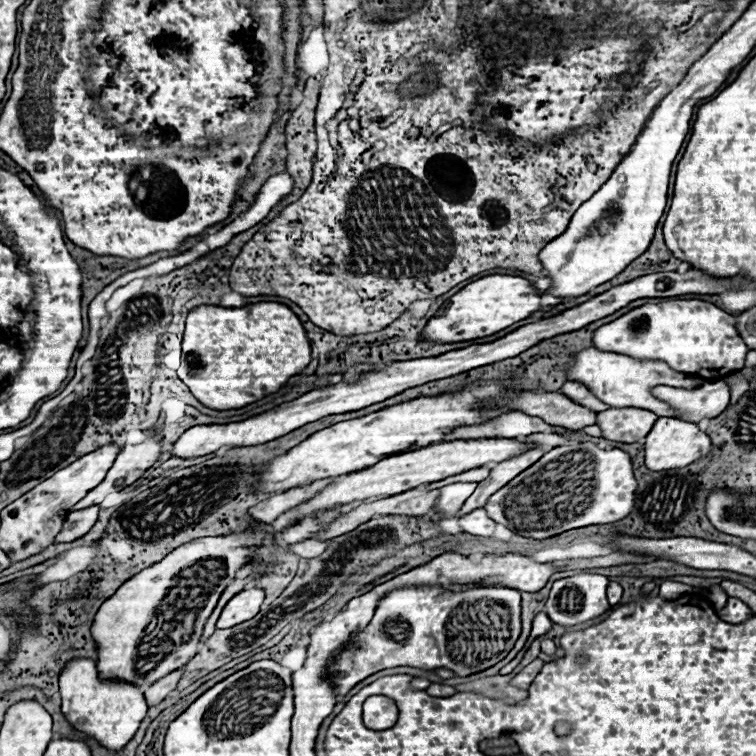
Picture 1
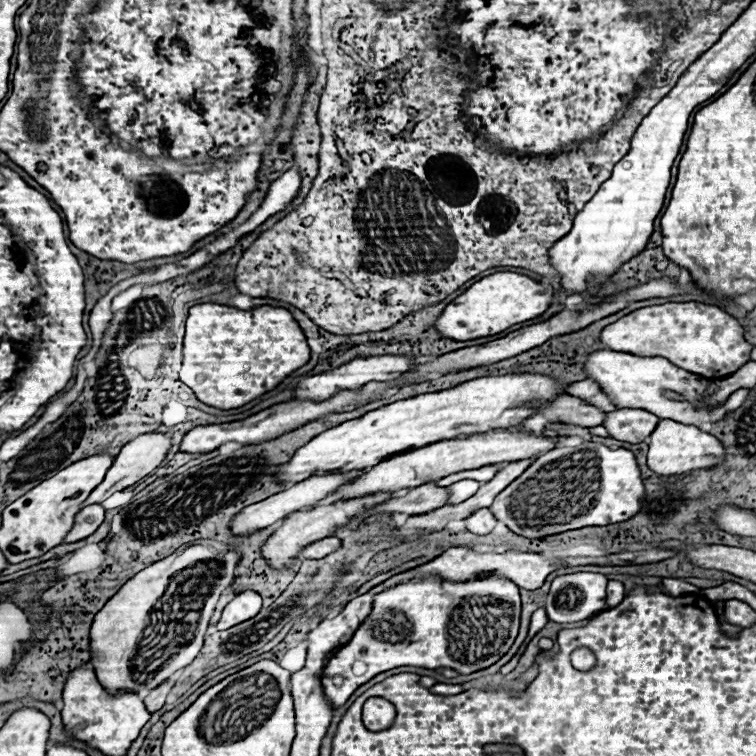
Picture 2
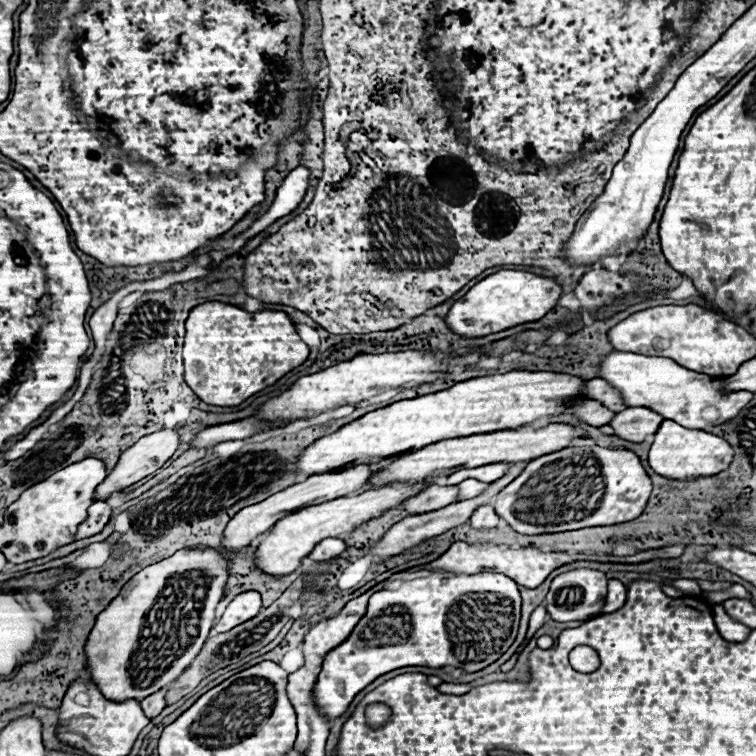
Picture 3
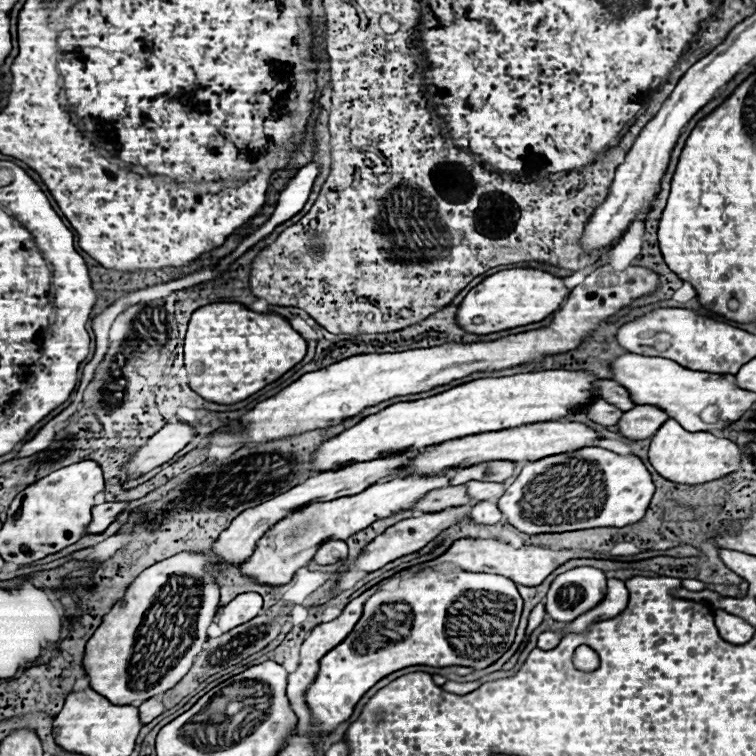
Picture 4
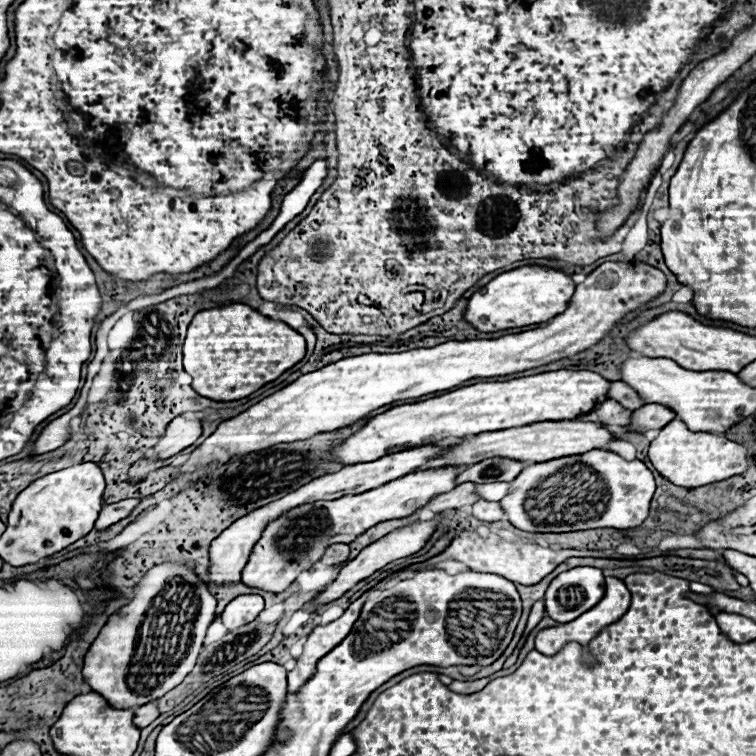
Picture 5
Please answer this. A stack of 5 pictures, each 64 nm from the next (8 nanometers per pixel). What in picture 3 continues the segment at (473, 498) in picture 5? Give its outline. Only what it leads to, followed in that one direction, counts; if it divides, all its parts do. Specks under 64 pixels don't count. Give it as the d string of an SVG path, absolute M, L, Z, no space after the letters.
M430 486L414 498L400 504L410 514L424 514L428 510L440 510L452 502L458 502L458 486Z

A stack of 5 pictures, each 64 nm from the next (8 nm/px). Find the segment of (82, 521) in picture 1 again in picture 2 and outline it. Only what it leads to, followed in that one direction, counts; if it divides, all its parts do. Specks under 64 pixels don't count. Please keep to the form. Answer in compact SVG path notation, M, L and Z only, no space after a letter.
M90 504L86 506L78 516L72 526L72 532L68 532L66 542L78 542L98 530L98 526L104 522L104 508L102 504Z

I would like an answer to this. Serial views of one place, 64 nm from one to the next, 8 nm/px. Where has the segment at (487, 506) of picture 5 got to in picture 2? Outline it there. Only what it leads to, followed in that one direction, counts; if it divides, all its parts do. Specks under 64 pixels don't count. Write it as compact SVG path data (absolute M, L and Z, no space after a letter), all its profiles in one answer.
M480 508L480 510L476 510L470 518L466 518L464 520L464 524L466 524L466 528L470 530L470 532L474 532L474 534L488 534L488 532L492 532L492 528L496 526L496 518L494 518L494 514L490 512L490 508Z

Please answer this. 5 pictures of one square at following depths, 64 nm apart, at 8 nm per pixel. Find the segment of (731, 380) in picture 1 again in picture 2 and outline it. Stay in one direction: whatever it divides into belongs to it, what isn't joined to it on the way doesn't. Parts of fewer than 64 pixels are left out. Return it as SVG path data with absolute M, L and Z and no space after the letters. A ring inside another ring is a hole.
M598 350L588 356L586 372L588 372L588 378L602 384L602 390L608 394L608 398L612 398L612 402L616 402L618 408L638 406L644 410L652 410L652 414L660 418L672 418L688 426L700 426L702 422L718 422L726 414L732 414L734 410L738 410L748 398L748 390L736 390L730 394L726 402L718 404L716 408L708 408L706 404L702 404L702 398L706 396L710 380L700 374L682 370L660 356L648 358L648 356L634 356L628 352ZM664 392L676 392L682 396L682 400L668 398Z

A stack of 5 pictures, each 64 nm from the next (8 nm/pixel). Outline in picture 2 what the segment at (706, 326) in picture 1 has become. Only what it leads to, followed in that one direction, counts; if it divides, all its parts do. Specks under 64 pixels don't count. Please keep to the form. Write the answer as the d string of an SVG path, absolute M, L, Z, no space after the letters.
M668 302L660 306L646 306L606 326L602 342L608 350L628 352L636 356L664 356L672 364L704 374L704 378L724 378L734 374L744 362L750 360L754 344L746 342L744 328L736 318L718 306L700 302Z

